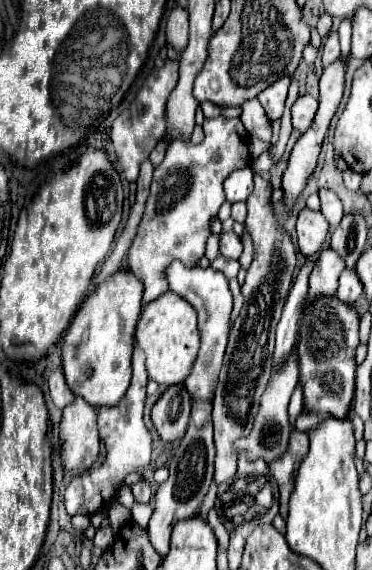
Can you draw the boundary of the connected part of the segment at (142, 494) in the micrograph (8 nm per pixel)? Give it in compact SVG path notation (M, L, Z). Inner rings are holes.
M142 477L138 483L132 485L132 493L136 501L150 501L150 483L146 477Z

